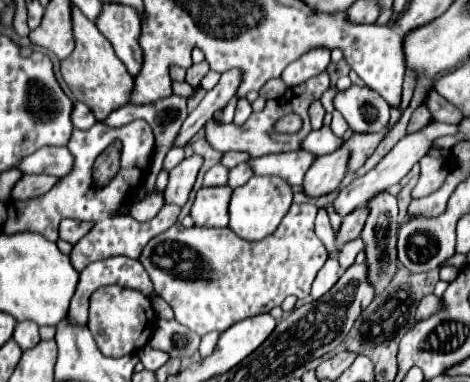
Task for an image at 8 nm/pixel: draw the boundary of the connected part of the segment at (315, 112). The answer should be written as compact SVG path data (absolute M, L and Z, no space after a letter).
M316 100L310 110L308 110L308 116L310 116L310 122L312 122L312 128L322 128L322 120L324 120L324 108L320 104L320 100Z

